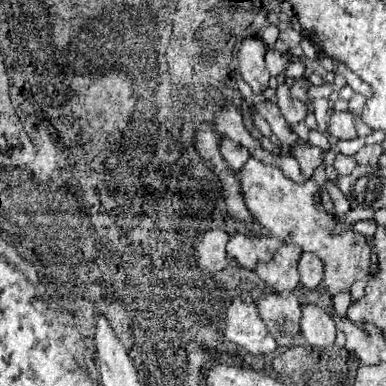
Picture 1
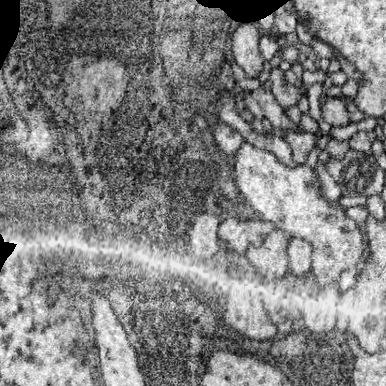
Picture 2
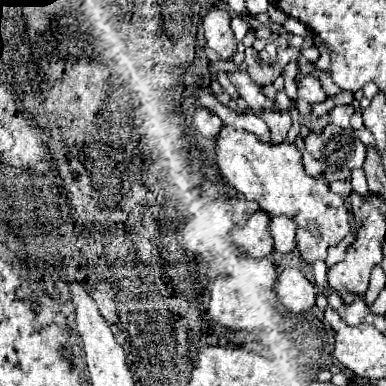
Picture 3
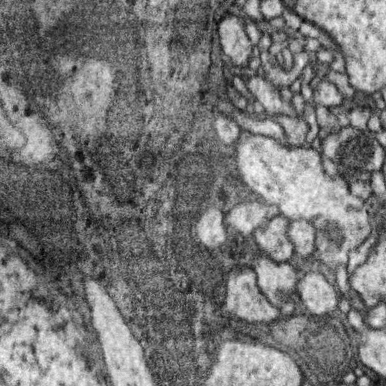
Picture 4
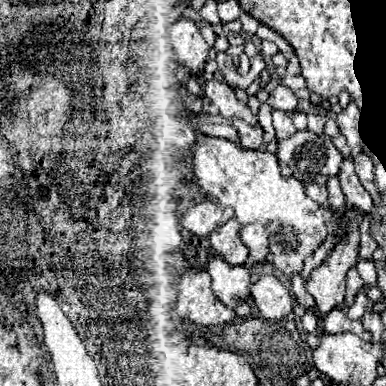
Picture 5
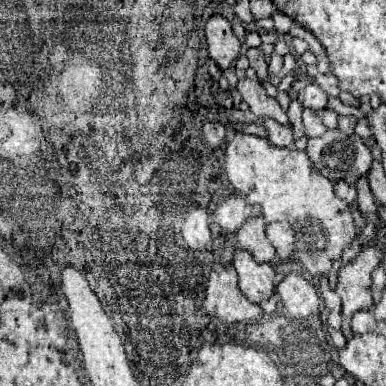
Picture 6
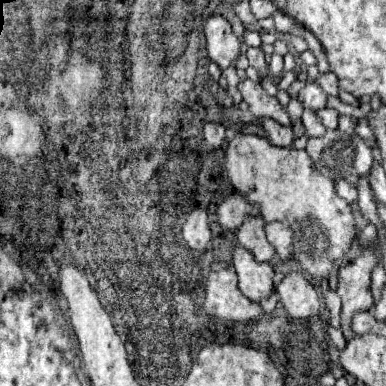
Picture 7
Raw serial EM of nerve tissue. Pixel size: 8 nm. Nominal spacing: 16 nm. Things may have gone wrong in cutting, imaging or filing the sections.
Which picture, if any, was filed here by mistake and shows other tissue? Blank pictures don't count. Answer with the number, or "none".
none

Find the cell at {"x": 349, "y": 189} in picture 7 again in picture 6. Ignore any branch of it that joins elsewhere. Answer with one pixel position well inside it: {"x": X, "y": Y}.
{"x": 347, "y": 192}

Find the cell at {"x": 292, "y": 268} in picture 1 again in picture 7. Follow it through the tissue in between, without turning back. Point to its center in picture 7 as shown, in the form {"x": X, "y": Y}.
{"x": 251, "y": 235}

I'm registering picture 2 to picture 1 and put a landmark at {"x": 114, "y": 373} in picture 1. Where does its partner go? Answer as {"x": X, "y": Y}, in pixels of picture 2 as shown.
{"x": 113, "y": 356}

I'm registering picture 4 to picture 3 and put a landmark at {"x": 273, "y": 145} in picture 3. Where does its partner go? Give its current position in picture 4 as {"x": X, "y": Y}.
{"x": 291, "y": 149}

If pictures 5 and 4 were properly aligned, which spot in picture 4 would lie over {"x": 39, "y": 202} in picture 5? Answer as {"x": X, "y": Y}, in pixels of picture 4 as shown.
{"x": 84, "y": 183}

